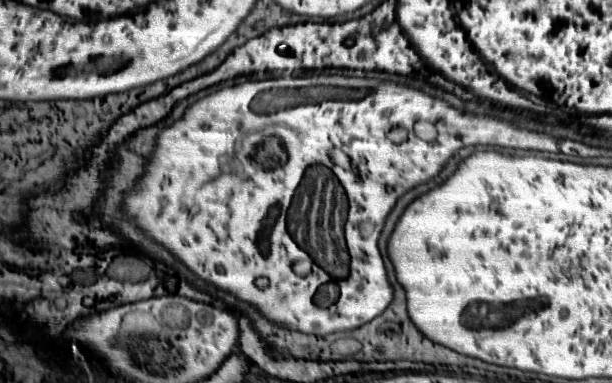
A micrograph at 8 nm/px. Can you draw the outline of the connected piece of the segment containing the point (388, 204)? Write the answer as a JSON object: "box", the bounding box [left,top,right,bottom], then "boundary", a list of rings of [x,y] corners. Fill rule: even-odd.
{"box":[125,72,569,335],"boundary":[[[309,72],[305,77],[249,80],[235,87],[223,87],[193,103],[179,121],[159,133],[157,149],[145,167],[145,177],[137,189],[133,189],[135,197],[131,195],[133,191],[125,195],[125,211],[149,237],[163,243],[201,279],[253,303],[263,315],[283,327],[329,335],[361,327],[389,307],[393,301],[393,287],[387,279],[379,251],[381,227],[397,199],[439,175],[459,149],[471,145],[549,153],[567,153],[569,149],[553,137],[517,129],[511,123],[491,117],[461,113],[445,101],[433,99],[411,87],[379,79],[319,72]],[[311,85],[337,87],[337,99],[283,109],[251,107],[253,99],[263,91],[281,89],[281,93],[287,93],[291,87],[301,89]],[[417,119],[437,123],[439,135],[435,143],[425,143],[413,135],[413,123]],[[391,127],[407,129],[407,139],[403,143],[389,141],[387,133]],[[271,137],[281,139],[287,159],[281,165],[263,167],[251,159],[251,153],[257,143],[269,141]],[[333,147],[339,147],[349,155],[353,169],[345,171],[329,161],[329,149]],[[311,165],[329,167],[349,199],[345,241],[351,257],[351,271],[349,277],[341,279],[341,295],[331,307],[319,307],[315,303],[315,293],[329,281],[329,273],[317,267],[317,263],[293,243],[285,229],[285,203],[289,203],[289,191],[297,189],[301,175]],[[273,207],[279,215],[269,229],[269,251],[263,255],[259,245],[263,221]],[[301,259],[311,263],[311,273],[305,277],[293,271],[293,265]],[[259,277],[269,279],[265,289],[255,285]]]}

